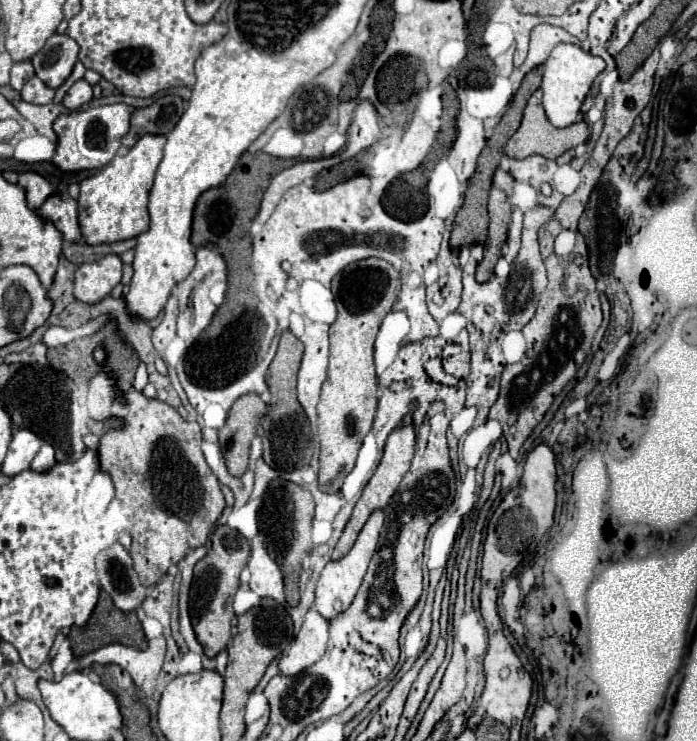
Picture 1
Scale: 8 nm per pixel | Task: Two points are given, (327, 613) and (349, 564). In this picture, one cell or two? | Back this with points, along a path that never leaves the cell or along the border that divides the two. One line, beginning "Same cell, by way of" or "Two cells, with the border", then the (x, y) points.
Same cell, by way of (326, 592), (334, 584)

